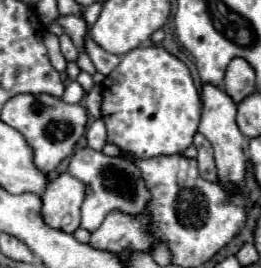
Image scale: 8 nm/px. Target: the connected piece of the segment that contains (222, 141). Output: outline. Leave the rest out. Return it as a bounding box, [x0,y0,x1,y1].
[199,84,245,194]

